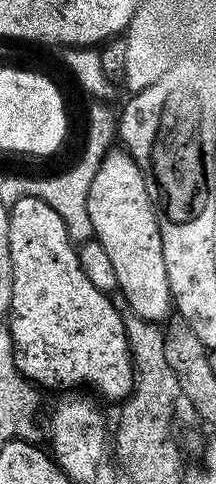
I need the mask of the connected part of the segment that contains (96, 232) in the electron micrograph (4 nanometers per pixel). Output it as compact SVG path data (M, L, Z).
M111 149L106 152L105 159L94 176L89 189L89 217L93 223L93 236L106 249L106 254L114 264L118 276L119 294L130 303L131 309L144 319L159 324L167 320L174 307L170 293L170 281L166 273L166 257L162 257L162 237L160 226L156 220L156 211L150 201L150 193L146 193L146 181L142 177L142 169L123 149Z

